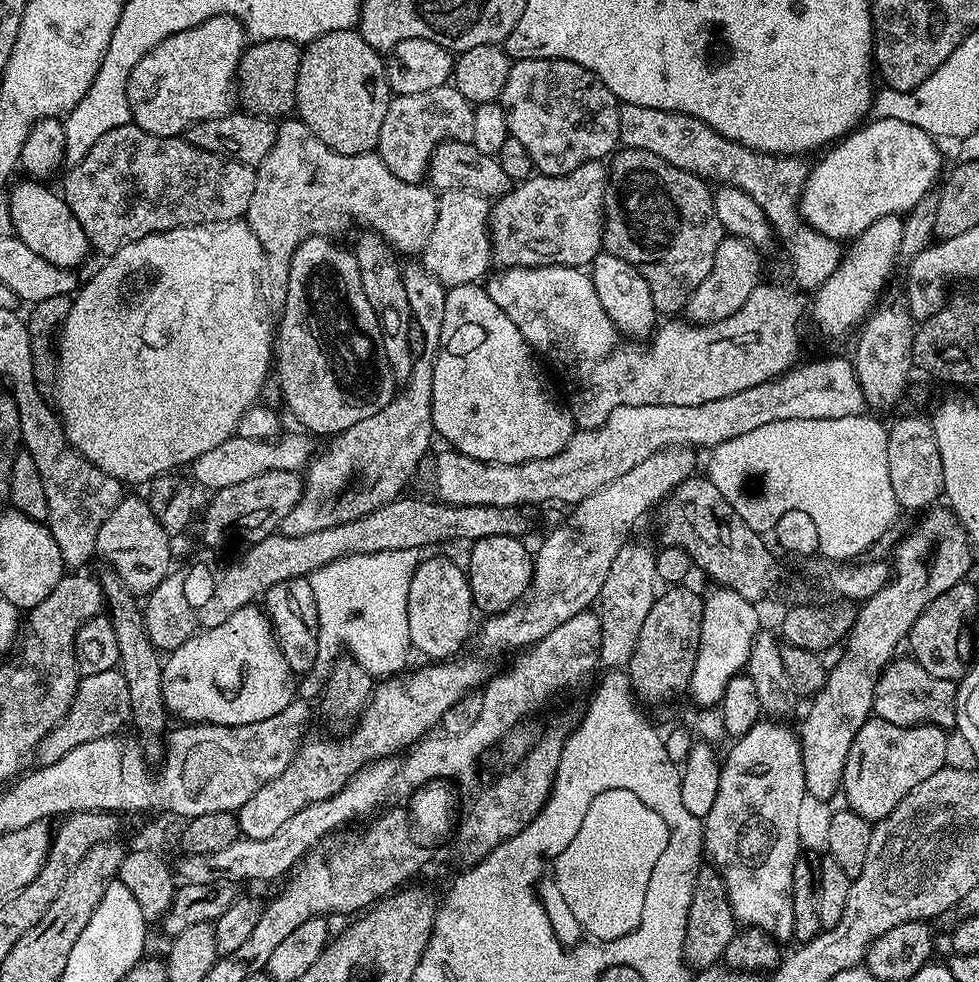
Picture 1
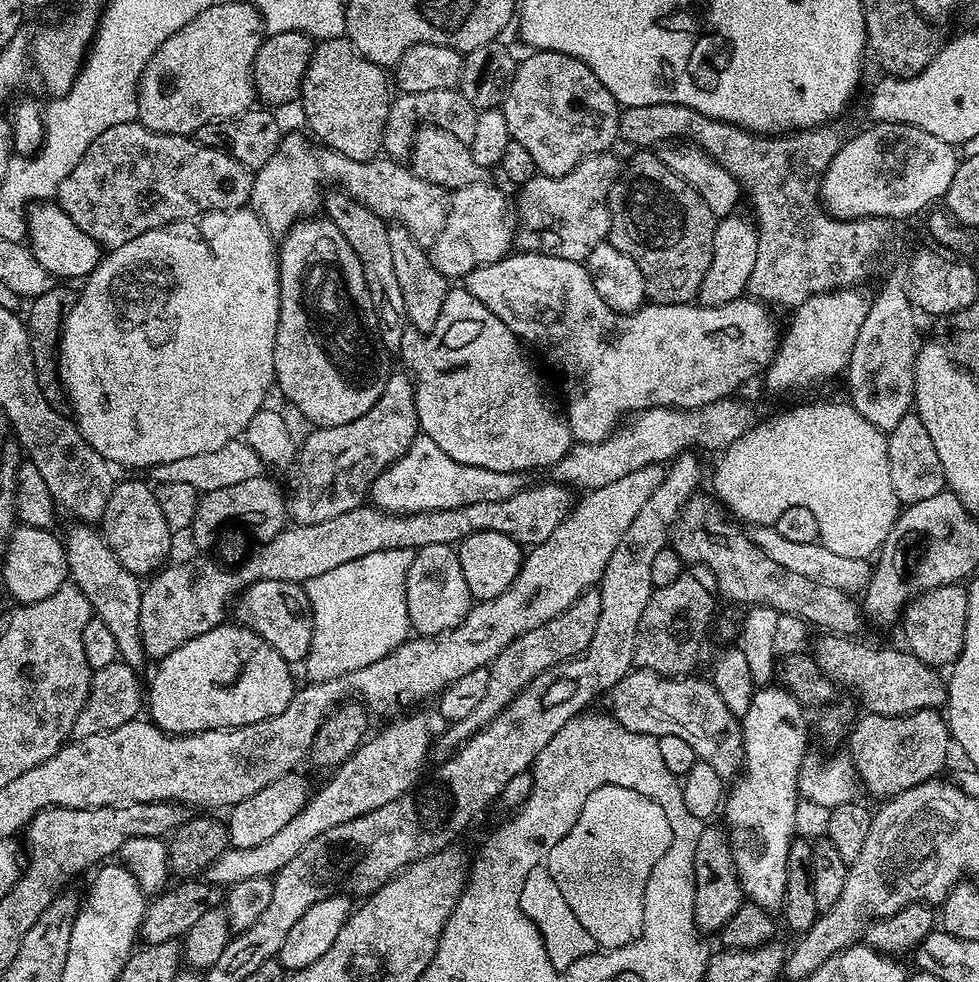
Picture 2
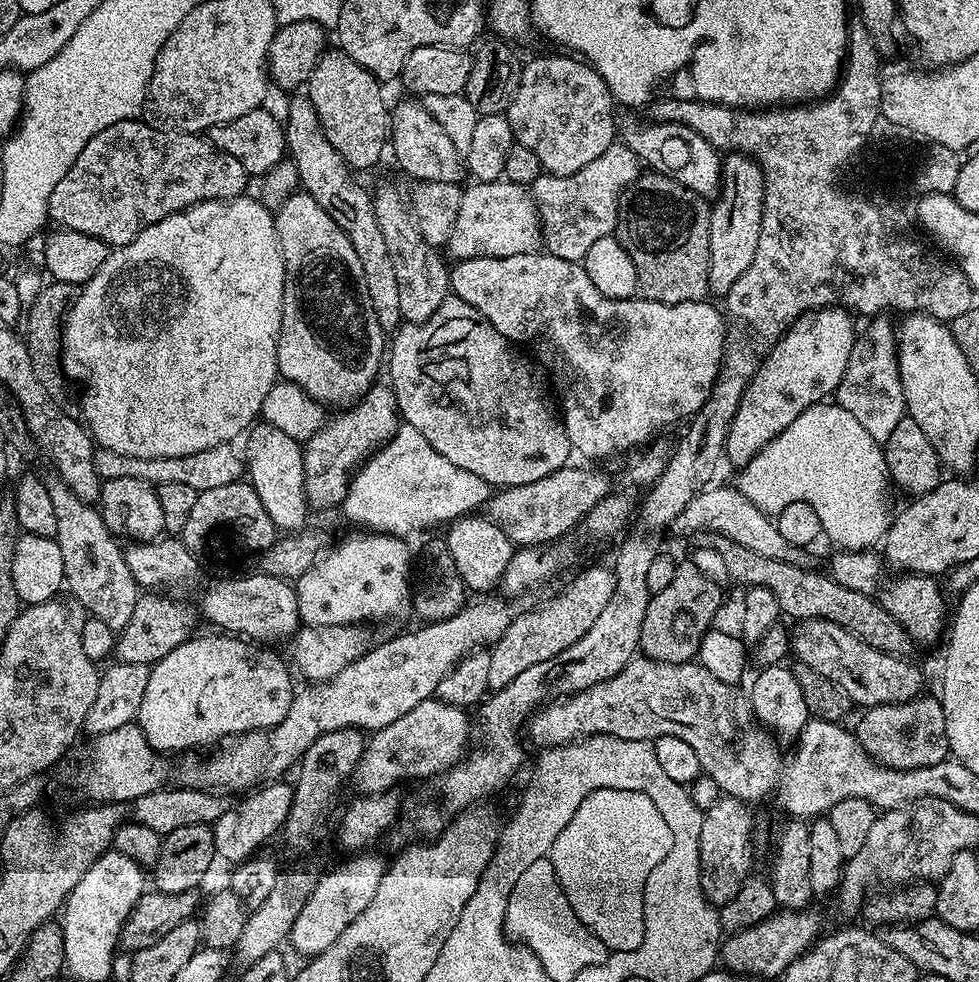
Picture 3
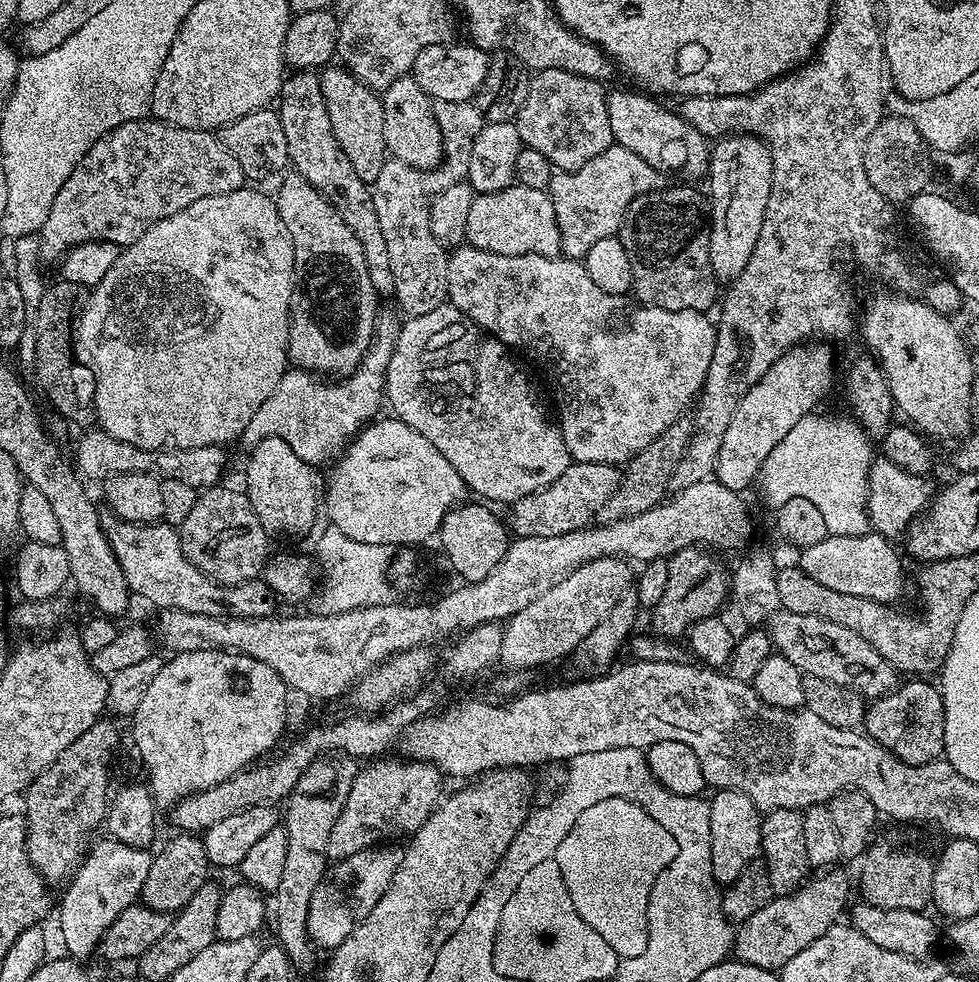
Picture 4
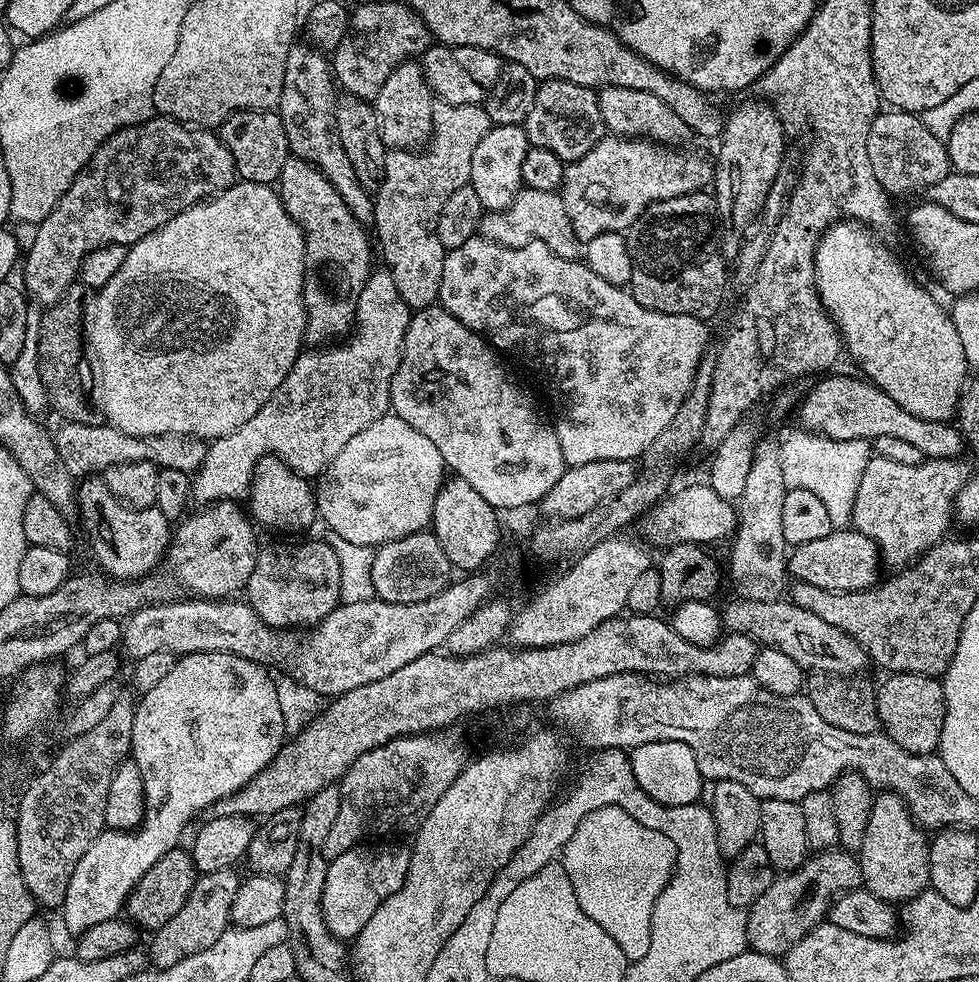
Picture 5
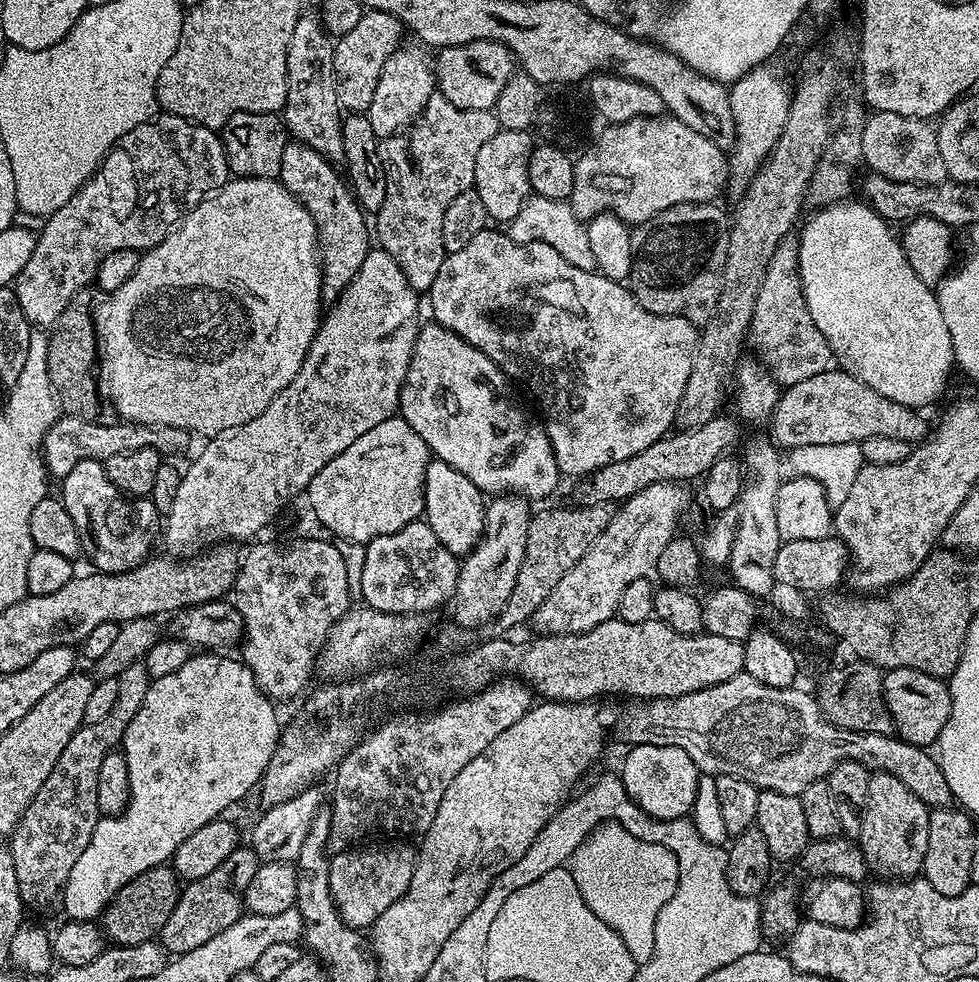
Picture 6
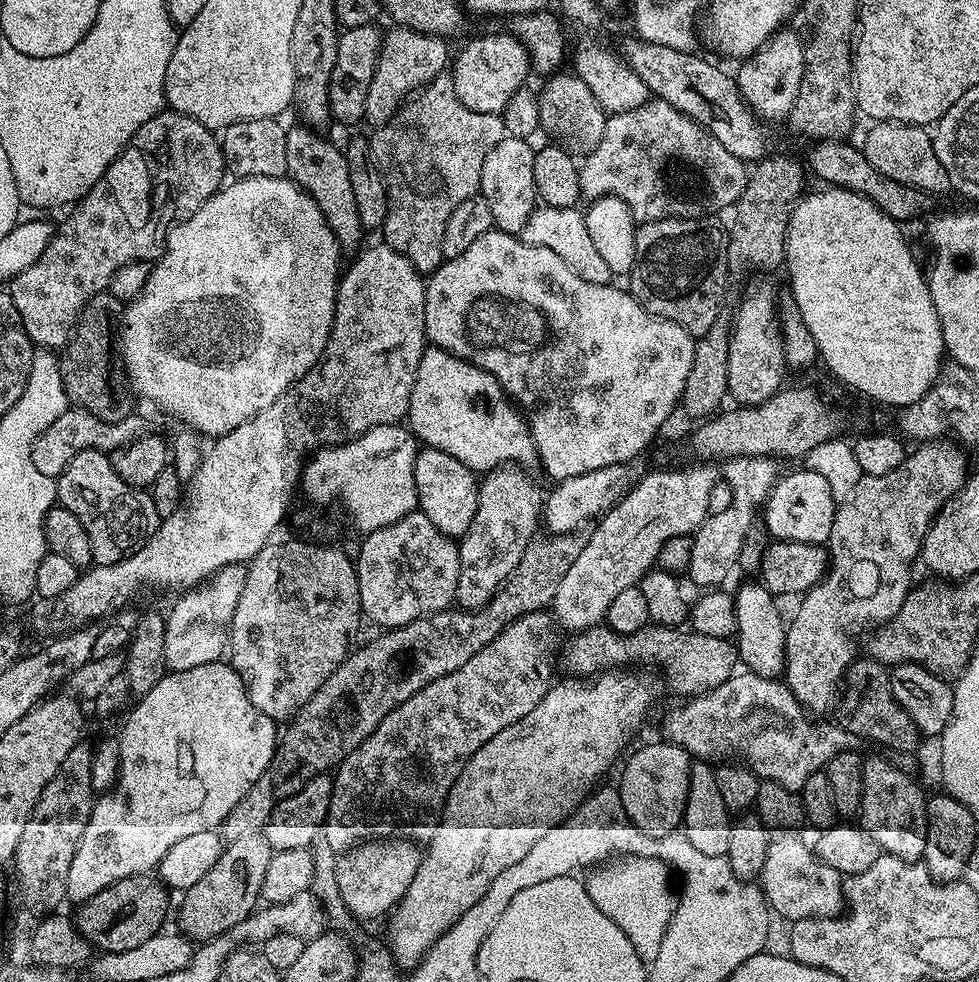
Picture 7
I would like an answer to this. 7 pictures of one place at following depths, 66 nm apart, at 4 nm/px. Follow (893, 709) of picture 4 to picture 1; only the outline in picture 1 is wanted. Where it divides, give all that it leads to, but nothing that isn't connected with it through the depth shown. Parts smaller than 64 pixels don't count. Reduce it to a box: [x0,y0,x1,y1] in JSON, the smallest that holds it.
[842,718,948,822]

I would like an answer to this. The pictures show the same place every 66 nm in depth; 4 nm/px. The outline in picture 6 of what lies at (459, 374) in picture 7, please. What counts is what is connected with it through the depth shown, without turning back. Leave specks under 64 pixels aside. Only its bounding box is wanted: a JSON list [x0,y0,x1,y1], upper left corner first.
[399,322,562,501]

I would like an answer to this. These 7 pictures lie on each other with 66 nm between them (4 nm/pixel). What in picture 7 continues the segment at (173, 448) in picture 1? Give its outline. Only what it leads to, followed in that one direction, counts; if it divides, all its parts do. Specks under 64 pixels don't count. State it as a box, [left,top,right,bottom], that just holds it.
[118,176,342,438]

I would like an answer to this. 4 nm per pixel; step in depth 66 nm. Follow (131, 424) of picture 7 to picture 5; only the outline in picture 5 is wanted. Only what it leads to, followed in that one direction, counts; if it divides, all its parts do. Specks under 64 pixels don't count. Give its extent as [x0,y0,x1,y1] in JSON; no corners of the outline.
[54,422,208,478]

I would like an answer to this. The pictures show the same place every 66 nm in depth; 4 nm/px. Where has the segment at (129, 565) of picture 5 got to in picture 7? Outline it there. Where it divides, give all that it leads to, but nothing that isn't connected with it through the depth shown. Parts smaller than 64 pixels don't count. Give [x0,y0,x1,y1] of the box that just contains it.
[56,450,162,565]

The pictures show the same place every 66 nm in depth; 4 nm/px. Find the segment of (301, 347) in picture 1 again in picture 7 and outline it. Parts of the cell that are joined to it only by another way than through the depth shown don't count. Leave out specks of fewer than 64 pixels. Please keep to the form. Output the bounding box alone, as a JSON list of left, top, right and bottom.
[286,126,362,249]

